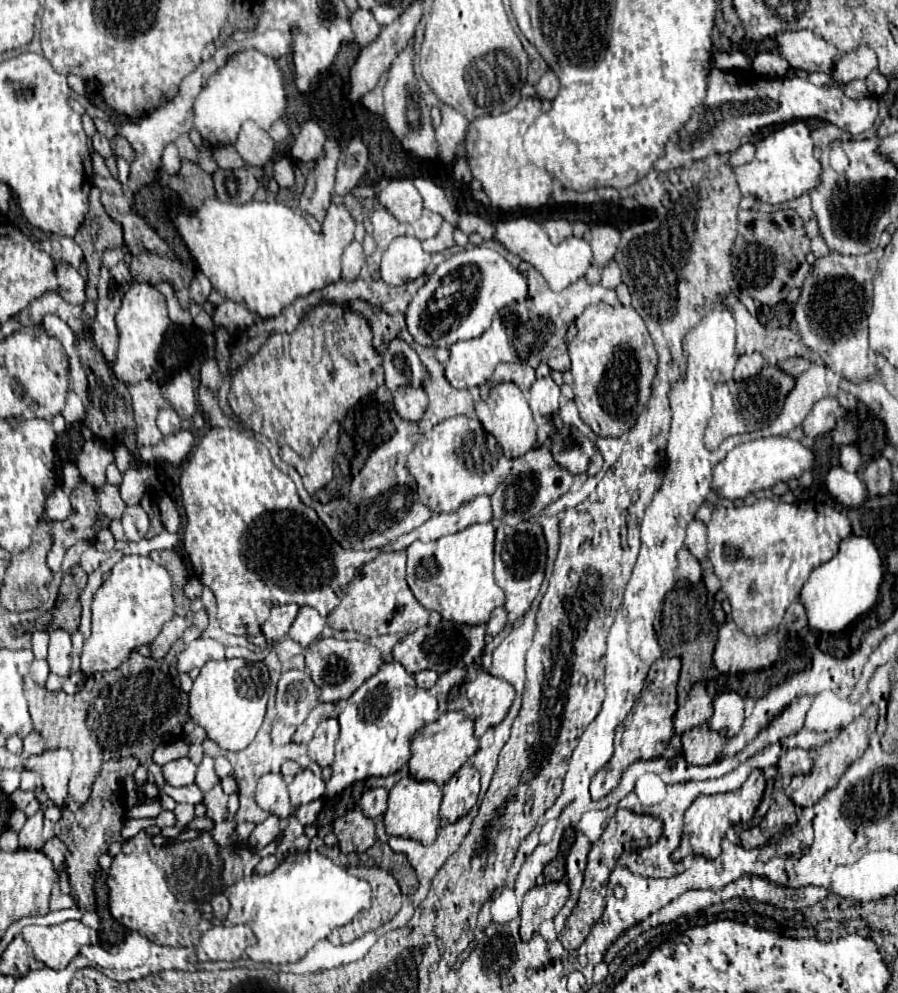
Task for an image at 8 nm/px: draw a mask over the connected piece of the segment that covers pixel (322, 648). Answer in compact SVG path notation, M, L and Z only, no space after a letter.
M320 639L316 645L306 649L306 667L312 673L312 681L320 687L318 701L346 701L366 679L370 679L386 659L382 657L380 649L366 643L366 641L342 641L342 639Z

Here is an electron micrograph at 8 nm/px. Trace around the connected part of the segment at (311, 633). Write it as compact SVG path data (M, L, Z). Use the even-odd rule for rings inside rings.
M304 605L300 607L290 631L288 631L288 637L292 637L294 641L298 641L300 645L308 647L312 641L316 641L324 629L324 619L320 617L320 613L310 607L310 605Z

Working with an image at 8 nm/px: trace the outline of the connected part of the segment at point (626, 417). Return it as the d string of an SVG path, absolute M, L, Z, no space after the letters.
M608 303L590 305L576 319L576 325L578 325L578 335L570 343L570 359L572 359L570 371L574 377L574 401L578 405L580 417L584 423L592 427L596 435L620 437L636 423L638 413L644 409L650 397L650 383L654 379L656 363L658 363L654 343L646 331L642 317L636 313L636 309L624 307L622 303L616 307Z

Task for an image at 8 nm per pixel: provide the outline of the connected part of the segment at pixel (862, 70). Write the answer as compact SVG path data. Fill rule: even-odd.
M858 45L858 49L838 57L832 77L840 83L848 83L854 79L866 79L874 69L878 69L874 49L870 49L868 45Z

